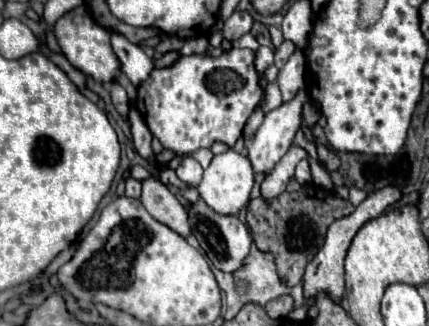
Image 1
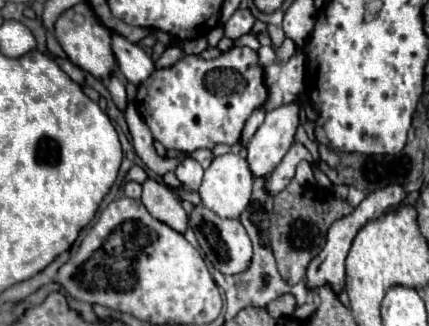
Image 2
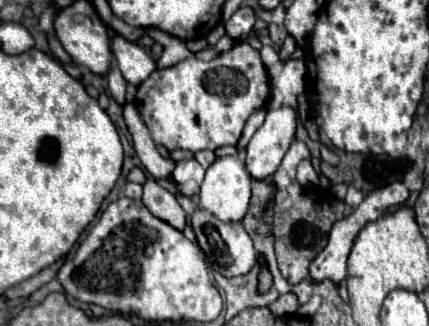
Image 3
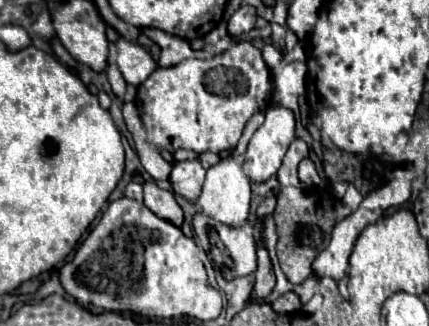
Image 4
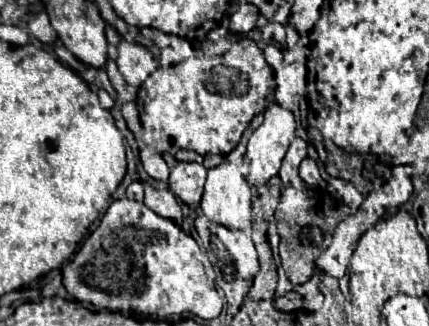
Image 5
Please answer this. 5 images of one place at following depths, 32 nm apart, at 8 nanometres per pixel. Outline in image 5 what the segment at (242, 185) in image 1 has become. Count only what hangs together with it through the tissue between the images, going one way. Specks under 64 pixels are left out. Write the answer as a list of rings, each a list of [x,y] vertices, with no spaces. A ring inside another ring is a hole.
[[[222,162],[222,164],[208,170],[206,188],[204,188],[204,194],[202,194],[202,200],[200,200],[198,208],[202,210],[202,214],[208,220],[212,220],[216,224],[236,228],[236,230],[244,230],[244,228],[250,228],[252,222],[254,222],[252,198],[254,198],[252,184],[242,174],[242,170],[234,164],[230,164],[230,162]]]

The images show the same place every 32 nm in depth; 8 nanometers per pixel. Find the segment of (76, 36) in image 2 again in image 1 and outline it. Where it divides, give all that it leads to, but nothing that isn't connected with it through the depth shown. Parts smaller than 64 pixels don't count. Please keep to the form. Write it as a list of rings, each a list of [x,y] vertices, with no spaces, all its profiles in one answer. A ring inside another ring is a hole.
[[[84,4],[78,6],[76,10],[66,12],[64,18],[60,18],[54,24],[54,34],[58,38],[58,44],[64,52],[64,56],[70,60],[72,66],[82,70],[84,74],[92,76],[98,82],[110,82],[120,74],[118,58],[116,58],[116,54],[112,52],[112,46],[110,46],[110,31],[94,22],[94,18],[90,16],[90,12]]]

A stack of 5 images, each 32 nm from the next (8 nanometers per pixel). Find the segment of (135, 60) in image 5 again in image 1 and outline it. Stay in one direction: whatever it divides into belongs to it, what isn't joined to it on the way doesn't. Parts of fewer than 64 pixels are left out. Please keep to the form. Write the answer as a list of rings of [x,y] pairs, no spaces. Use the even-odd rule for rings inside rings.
[[[116,32],[112,34],[112,50],[120,60],[122,74],[126,74],[126,78],[134,86],[144,82],[150,76],[150,72],[154,70],[154,64],[146,56],[146,52],[138,44],[132,44],[130,40],[126,40],[124,36],[120,36]]]

